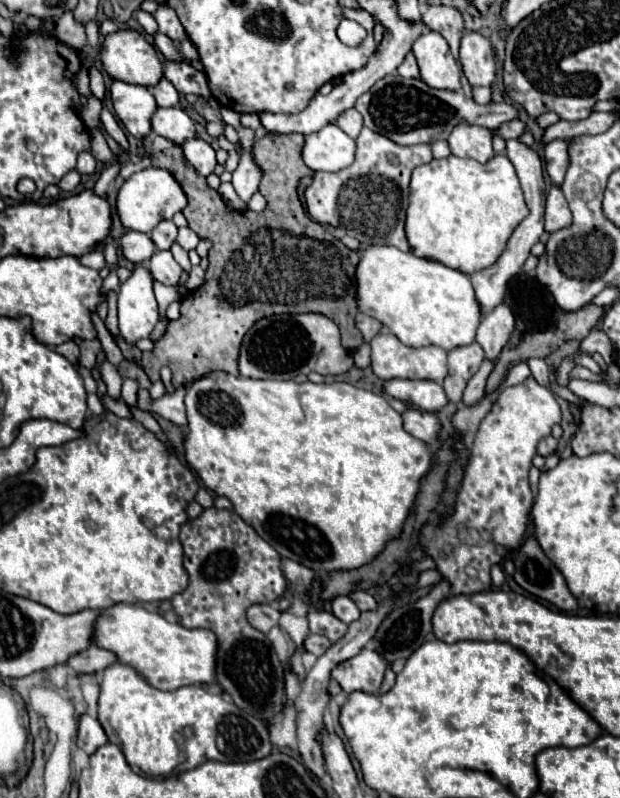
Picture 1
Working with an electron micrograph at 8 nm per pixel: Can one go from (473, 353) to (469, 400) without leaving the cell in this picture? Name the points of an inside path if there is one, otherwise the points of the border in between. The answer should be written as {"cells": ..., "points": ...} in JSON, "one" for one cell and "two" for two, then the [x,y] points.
{"cells":"two","points":[[461,403],[467,381],[477,373],[485,358]]}

